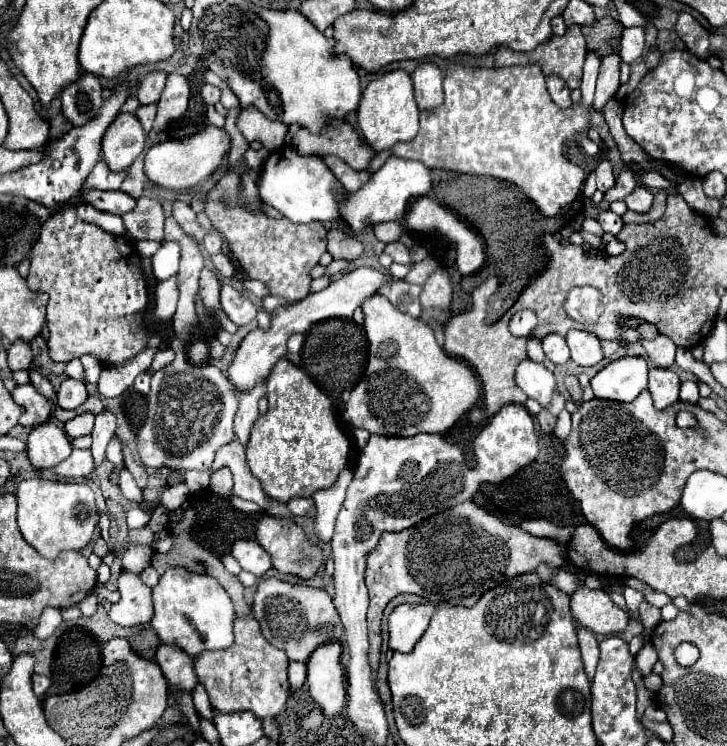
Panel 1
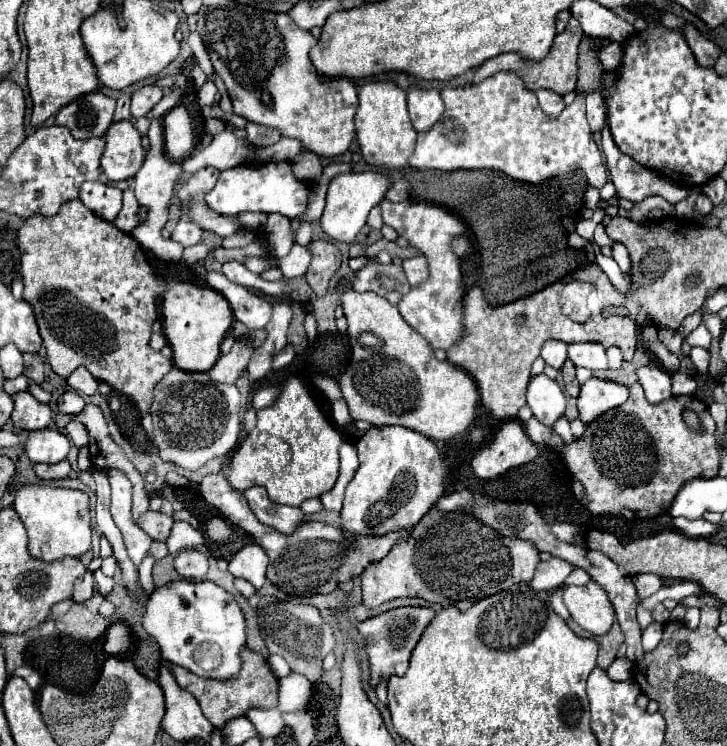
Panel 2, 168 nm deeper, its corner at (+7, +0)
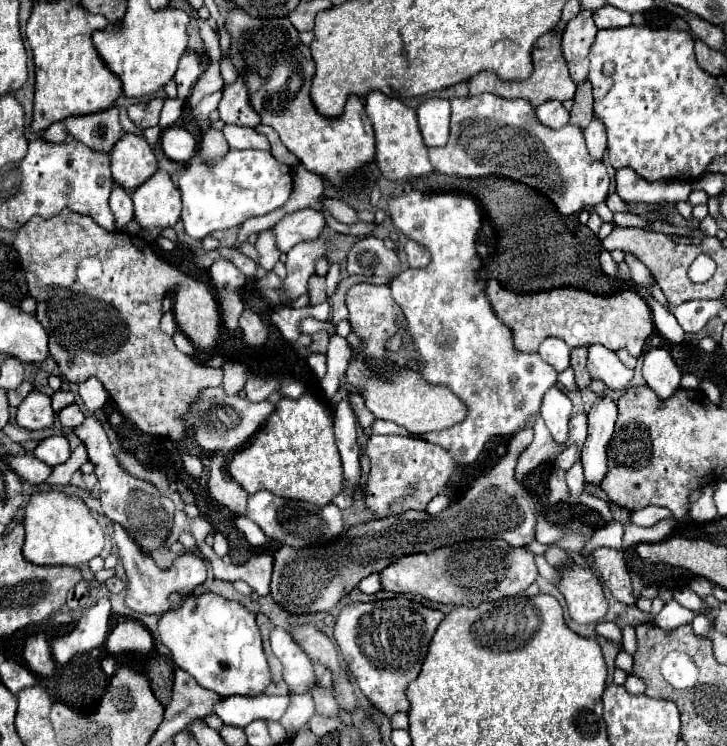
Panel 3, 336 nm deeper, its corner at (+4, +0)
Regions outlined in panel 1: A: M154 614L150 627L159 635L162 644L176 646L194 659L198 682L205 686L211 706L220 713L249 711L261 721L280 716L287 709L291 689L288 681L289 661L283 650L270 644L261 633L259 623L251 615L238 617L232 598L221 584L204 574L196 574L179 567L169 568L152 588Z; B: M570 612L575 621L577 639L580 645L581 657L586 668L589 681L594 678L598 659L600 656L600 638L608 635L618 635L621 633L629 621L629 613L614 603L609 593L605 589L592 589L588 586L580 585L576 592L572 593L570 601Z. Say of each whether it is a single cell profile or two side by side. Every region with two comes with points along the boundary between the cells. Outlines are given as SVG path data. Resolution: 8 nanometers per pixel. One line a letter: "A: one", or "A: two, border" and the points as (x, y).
A: two, border (238, 617), (233, 621), (234, 640), (229, 646), (225, 649), (205, 650), (194, 659)
B: two, border (575, 623), (581, 623), (599, 636)

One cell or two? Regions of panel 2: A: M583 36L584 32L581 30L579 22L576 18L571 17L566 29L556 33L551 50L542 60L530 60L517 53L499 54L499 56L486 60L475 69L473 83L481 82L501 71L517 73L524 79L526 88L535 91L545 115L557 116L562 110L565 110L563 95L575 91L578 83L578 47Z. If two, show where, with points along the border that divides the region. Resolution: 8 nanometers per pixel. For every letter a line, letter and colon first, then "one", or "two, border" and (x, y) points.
A: two, border (534, 90), (539, 87), (545, 87), (562, 95)

